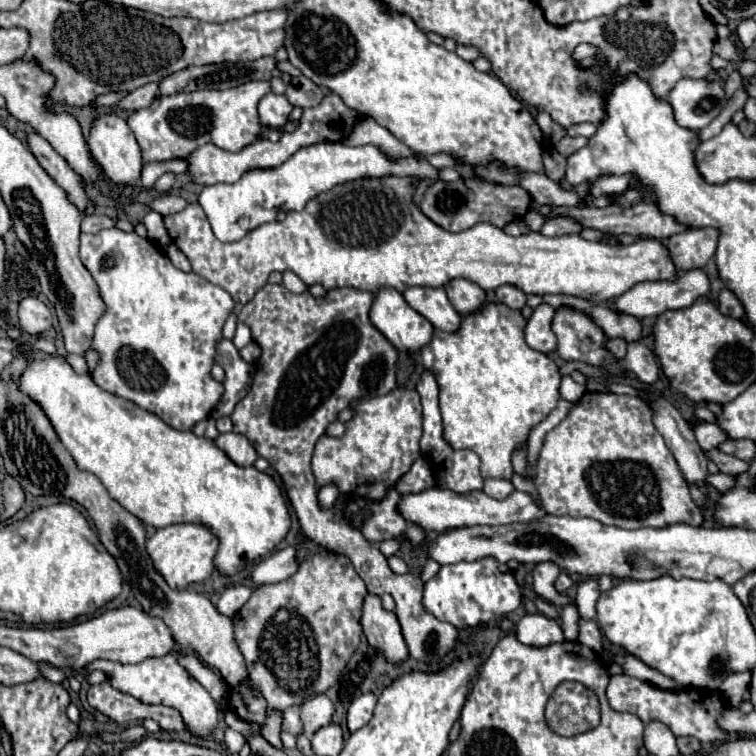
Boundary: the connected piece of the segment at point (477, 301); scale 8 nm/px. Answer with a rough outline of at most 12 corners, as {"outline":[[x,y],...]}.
{"outline":[[464,278],[444,284],[450,304],[462,314],[476,312],[486,292]]}

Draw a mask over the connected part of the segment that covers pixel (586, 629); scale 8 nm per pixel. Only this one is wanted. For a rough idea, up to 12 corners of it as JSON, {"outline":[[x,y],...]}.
{"outline":[[580,620],[578,642],[602,652],[596,622]]}

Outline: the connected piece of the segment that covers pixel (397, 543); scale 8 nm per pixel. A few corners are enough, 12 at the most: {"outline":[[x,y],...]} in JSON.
{"outline":[[404,538],[380,542],[380,552],[390,558],[396,554]]}

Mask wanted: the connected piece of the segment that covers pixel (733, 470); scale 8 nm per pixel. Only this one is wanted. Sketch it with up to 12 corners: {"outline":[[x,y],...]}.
{"outline":[[718,448],[706,454],[720,472],[740,474],[748,470],[748,462],[728,456]]}

